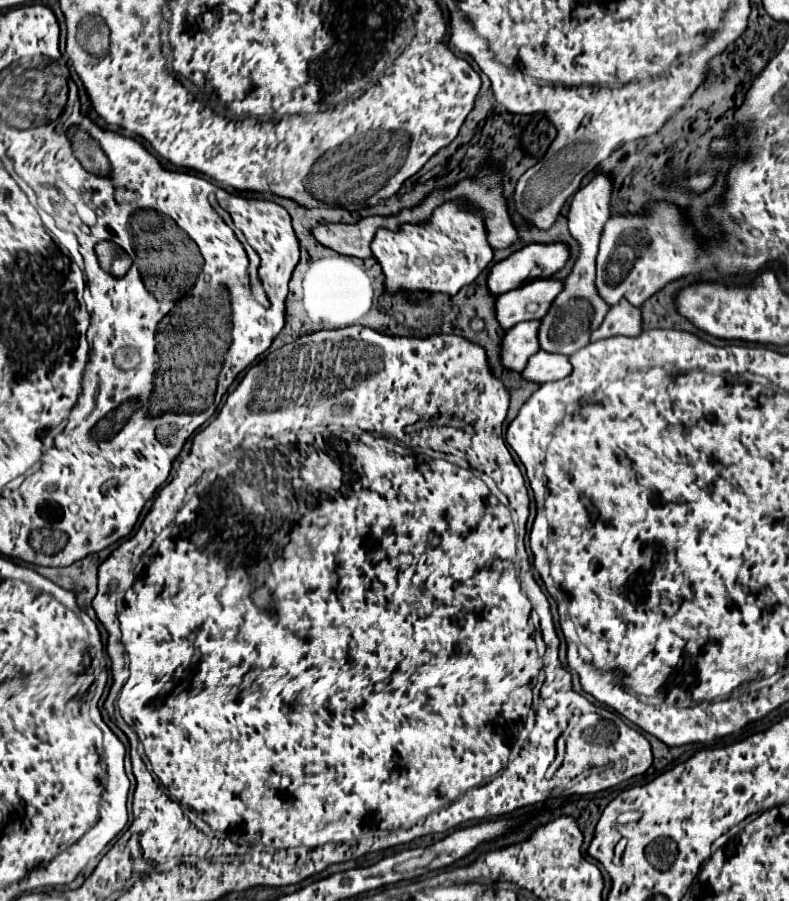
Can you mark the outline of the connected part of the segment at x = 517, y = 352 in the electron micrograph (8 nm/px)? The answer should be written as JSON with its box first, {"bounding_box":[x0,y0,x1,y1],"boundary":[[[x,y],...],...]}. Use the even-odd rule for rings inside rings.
{"bounding_box":[501,320,541,372],"boundary":[[[529,320],[513,326],[505,334],[505,340],[501,344],[501,356],[505,368],[521,372],[527,366],[529,358],[539,350],[539,340],[537,340],[539,326],[541,320]]]}

